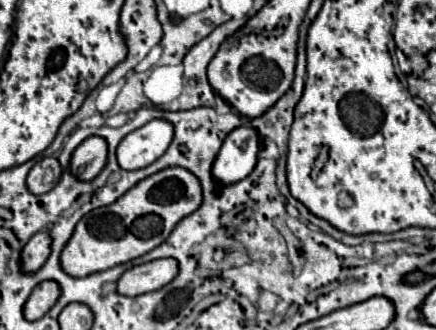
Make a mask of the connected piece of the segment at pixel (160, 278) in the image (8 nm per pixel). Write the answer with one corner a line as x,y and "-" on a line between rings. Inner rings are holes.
173,258
153,260
139,266
133,266
121,274
117,280
117,292
123,296
139,296
145,292
153,292
169,284
177,276
179,268

